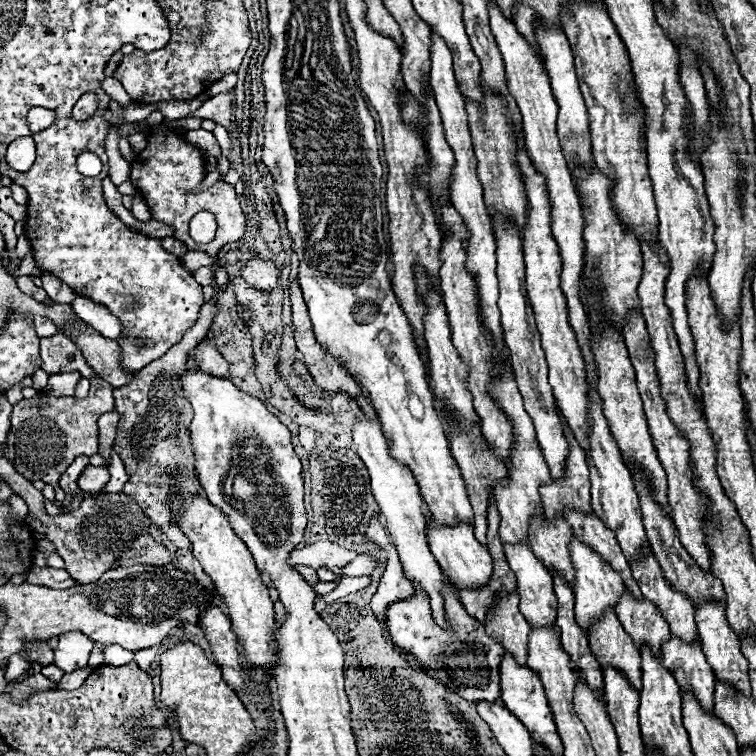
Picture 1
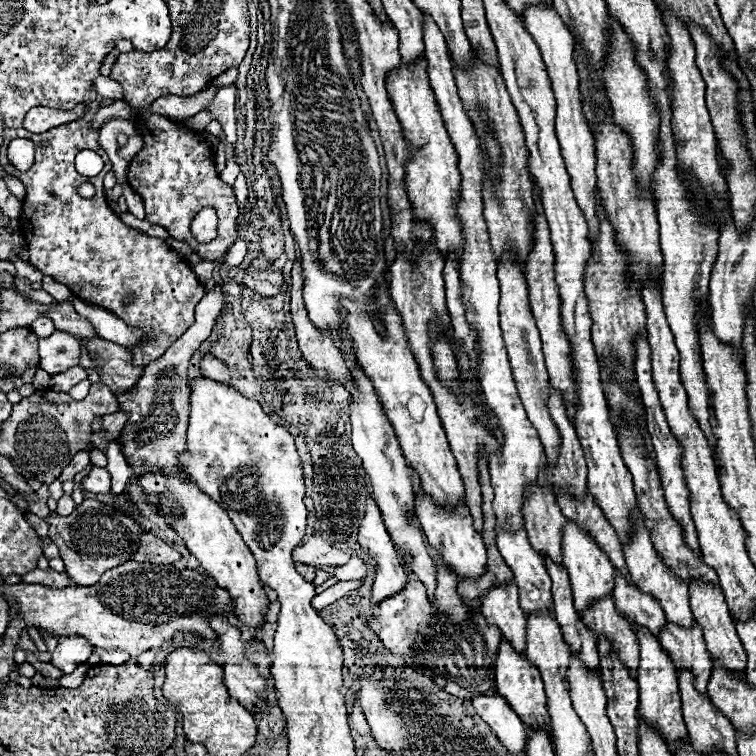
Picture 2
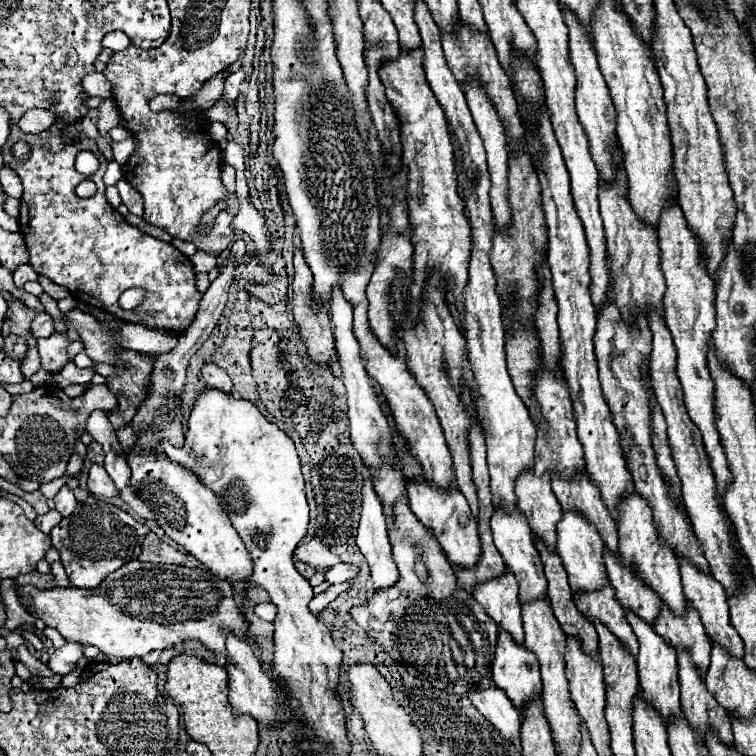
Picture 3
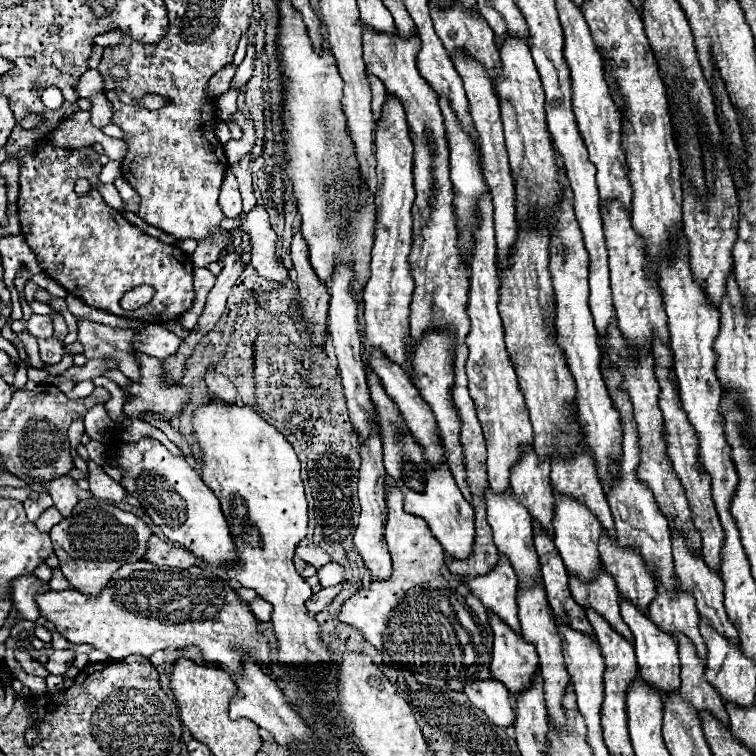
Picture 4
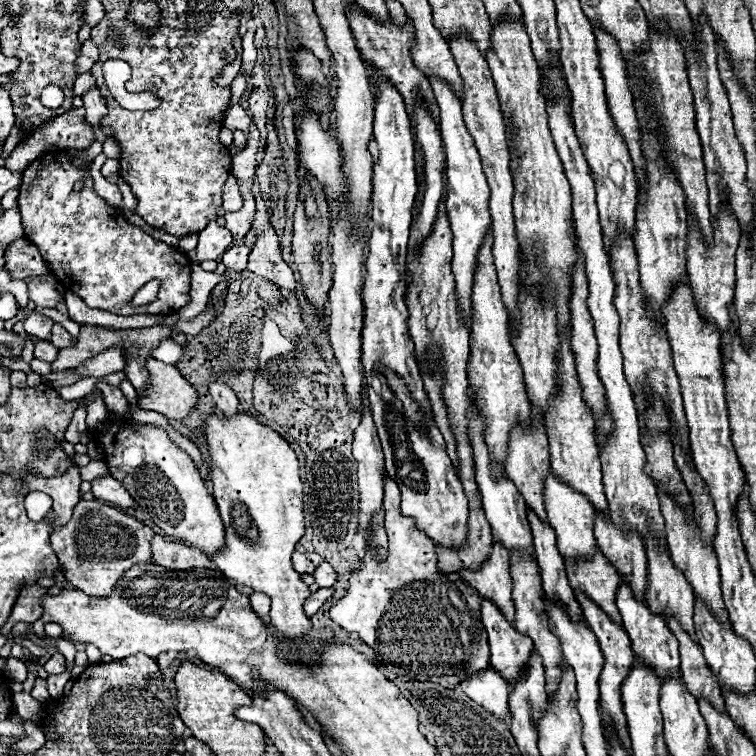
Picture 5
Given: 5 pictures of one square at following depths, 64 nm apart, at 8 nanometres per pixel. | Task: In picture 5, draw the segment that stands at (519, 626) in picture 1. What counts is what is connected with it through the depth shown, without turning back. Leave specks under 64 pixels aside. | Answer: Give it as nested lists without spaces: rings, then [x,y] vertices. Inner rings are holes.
[[[494,542],[492,554],[488,562],[472,572],[472,570],[460,570],[460,576],[486,600],[492,604],[498,604],[500,612],[504,612],[506,620],[514,624],[514,602],[512,602],[512,576],[510,576],[510,552],[502,548],[498,542]]]

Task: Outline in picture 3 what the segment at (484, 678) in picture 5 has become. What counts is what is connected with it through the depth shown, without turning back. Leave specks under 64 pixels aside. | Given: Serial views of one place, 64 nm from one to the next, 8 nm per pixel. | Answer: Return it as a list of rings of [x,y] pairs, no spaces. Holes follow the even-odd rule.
[[[494,686],[488,690],[468,692],[468,698],[478,708],[478,712],[482,712],[482,716],[486,716],[486,720],[500,732],[500,736],[510,742],[518,740],[518,724],[522,724],[520,712],[500,688]]]

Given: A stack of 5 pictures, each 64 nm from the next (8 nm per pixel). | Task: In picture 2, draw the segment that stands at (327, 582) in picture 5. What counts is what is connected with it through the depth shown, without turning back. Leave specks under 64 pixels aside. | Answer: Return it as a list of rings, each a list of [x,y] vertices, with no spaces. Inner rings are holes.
[[[352,558],[348,564],[338,566],[332,576],[338,580],[354,580],[354,578],[364,578],[368,574],[368,564],[362,558]]]

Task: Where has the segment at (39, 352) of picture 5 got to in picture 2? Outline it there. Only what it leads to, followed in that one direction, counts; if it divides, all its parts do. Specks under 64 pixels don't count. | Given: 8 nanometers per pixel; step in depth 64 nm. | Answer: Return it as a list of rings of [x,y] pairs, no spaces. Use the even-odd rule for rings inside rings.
[[[54,332],[48,338],[40,338],[40,368],[48,374],[66,372],[72,366],[80,366],[80,342],[68,332]]]

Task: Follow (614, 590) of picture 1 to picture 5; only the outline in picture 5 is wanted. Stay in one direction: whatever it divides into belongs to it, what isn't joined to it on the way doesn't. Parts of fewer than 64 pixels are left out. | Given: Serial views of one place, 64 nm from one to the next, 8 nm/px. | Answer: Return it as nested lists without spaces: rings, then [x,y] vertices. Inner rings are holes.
[[[550,472],[544,484],[544,494],[546,494],[546,512],[548,512],[548,524],[556,532],[556,542],[558,550],[562,552],[564,558],[572,560],[582,560],[582,556],[590,556],[596,548],[596,538],[594,538],[594,508],[592,504],[576,490],[570,486],[562,484],[554,474]]]

